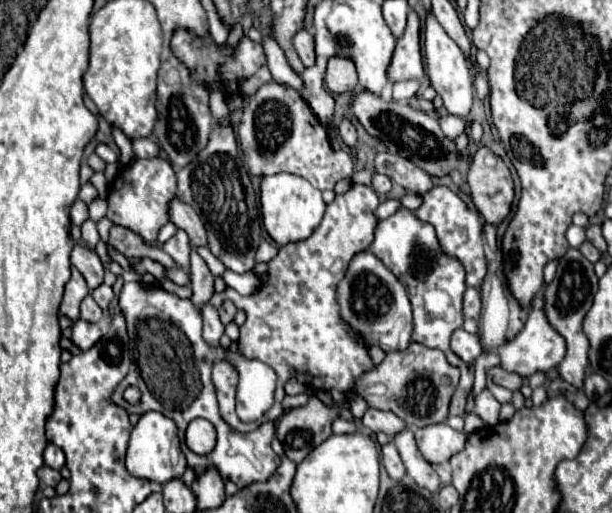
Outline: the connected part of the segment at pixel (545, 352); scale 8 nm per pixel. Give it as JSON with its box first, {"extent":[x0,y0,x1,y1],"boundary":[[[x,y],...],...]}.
{"extent":[500,296,566,376],"boundary":[[[536,296],[532,306],[530,306],[530,314],[528,314],[528,320],[526,320],[526,326],[522,328],[522,332],[506,342],[500,350],[500,366],[508,372],[516,372],[520,376],[532,376],[536,372],[550,372],[552,368],[556,368],[562,358],[566,356],[566,340],[550,326],[548,318],[546,318],[546,312],[544,312],[544,296]]]}

